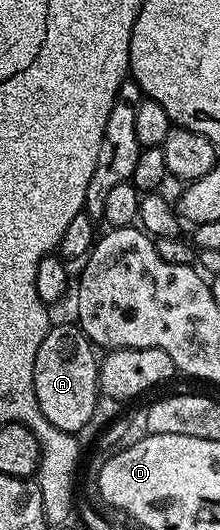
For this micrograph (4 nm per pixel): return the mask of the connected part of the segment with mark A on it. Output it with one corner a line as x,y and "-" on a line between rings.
76,322
50,326
39,353
35,353
35,397
43,417
64,431
81,433
97,411
99,396
99,355

